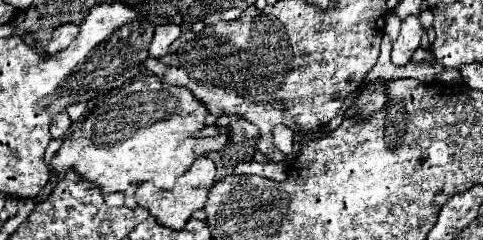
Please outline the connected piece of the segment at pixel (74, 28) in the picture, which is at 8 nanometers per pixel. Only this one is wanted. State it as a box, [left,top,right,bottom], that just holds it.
[47,25,79,53]

